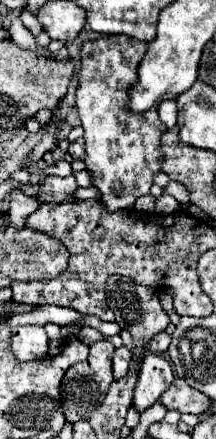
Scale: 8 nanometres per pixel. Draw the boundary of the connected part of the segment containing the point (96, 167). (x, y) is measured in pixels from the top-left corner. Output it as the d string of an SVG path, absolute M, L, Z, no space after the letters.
M124 34L100 36L80 46L80 72L76 86L76 108L86 140L86 170L102 194L102 204L114 210L132 208L136 198L148 194L152 178L160 172L160 136L166 126L160 122L156 108L132 116L126 110L126 90L136 82L136 68L146 54L148 42Z

